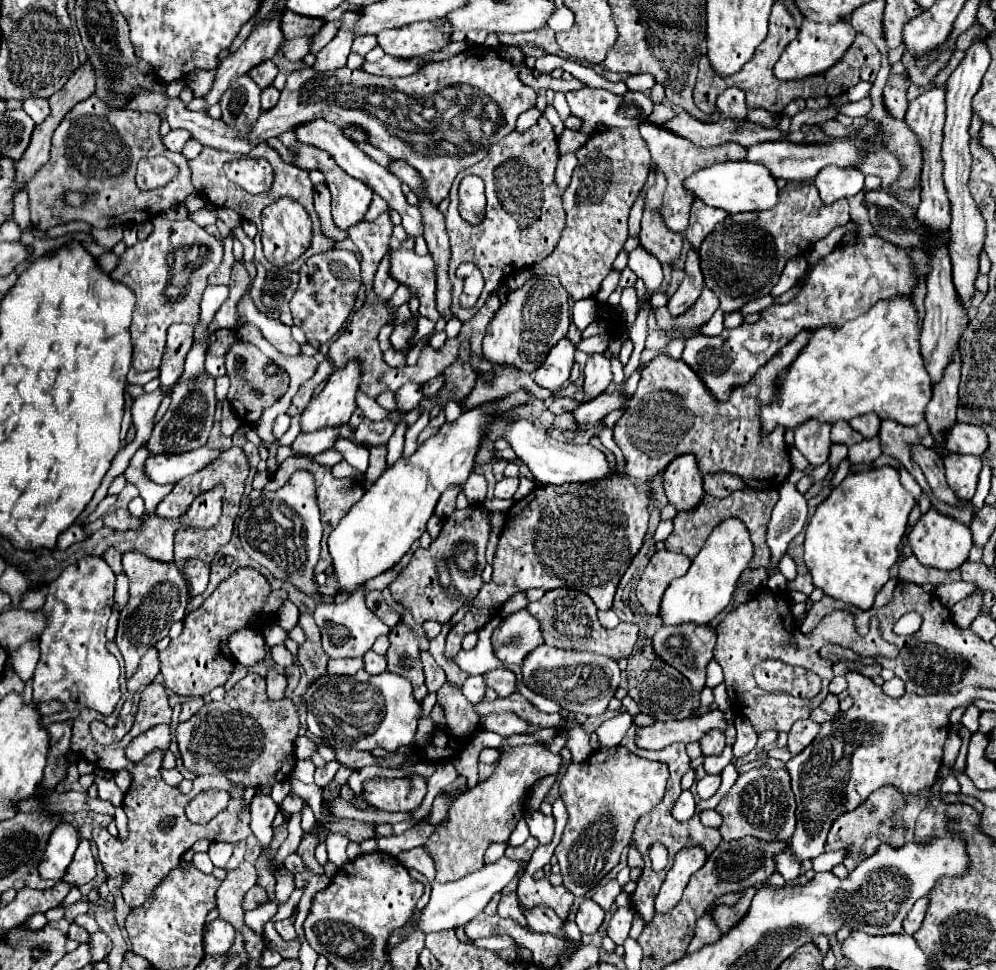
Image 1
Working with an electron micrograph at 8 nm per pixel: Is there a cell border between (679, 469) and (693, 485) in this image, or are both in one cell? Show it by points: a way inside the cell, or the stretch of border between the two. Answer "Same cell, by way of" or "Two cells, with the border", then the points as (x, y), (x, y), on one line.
Same cell, by way of (687, 478)

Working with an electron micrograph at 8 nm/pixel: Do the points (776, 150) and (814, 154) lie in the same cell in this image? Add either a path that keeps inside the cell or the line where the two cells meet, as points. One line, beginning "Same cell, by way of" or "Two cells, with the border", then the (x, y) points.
Same cell, by way of (795, 153)

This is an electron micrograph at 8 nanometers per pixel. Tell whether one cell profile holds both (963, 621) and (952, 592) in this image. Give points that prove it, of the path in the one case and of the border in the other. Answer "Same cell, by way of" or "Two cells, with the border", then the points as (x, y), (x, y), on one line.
Two cells, with the border (950, 608), (953, 607), (953, 605), (956, 605), (959, 601), (962, 601), (964, 598), (967, 598), (971, 593), (973, 593), (974, 590), (978, 589)

